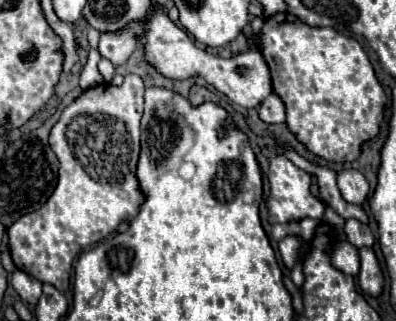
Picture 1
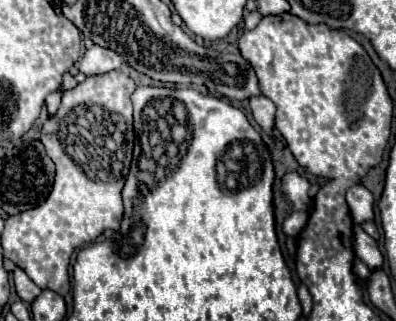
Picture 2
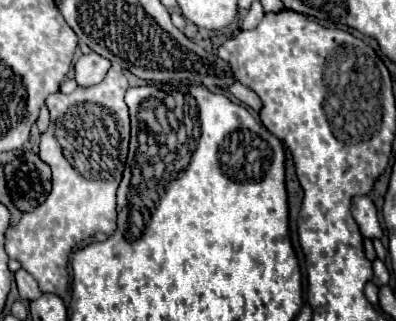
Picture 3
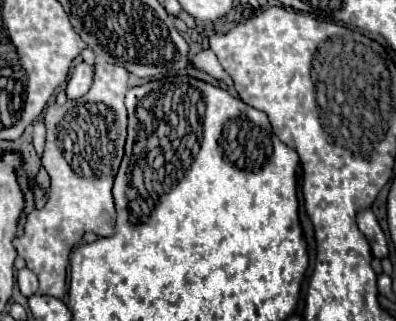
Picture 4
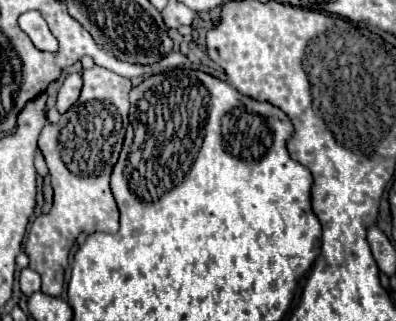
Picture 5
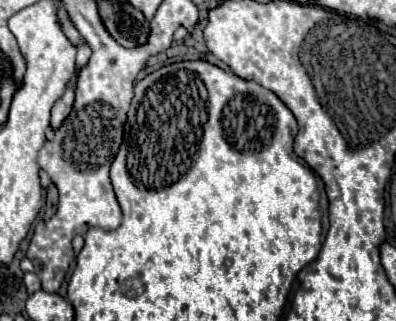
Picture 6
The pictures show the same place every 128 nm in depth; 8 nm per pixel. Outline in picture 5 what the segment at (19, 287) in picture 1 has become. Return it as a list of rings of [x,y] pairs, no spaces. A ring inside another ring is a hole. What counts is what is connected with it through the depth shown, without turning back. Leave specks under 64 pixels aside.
[[[24,268],[24,270],[20,272],[20,290],[22,290],[26,296],[38,292],[38,290],[40,290],[40,276],[38,276],[34,270]]]

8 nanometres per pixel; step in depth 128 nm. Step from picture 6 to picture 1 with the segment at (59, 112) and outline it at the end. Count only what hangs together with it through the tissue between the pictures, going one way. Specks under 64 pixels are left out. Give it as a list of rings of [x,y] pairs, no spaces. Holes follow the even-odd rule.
[[[148,18],[132,20],[118,32],[104,32],[100,36],[100,44],[98,44],[102,58],[108,58],[114,66],[124,64],[130,58],[130,54],[136,50],[138,40],[144,36],[146,20]]]

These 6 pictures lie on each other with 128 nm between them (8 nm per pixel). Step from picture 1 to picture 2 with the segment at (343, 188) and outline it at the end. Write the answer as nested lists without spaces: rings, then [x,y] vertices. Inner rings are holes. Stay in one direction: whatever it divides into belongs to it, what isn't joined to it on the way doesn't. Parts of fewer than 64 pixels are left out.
[[[356,184],[356,186],[348,188],[346,202],[348,202],[348,208],[350,208],[352,220],[356,224],[362,224],[364,220],[372,220],[374,218],[374,212],[372,212],[372,208],[374,208],[372,192],[368,188],[364,188],[362,184]]]

